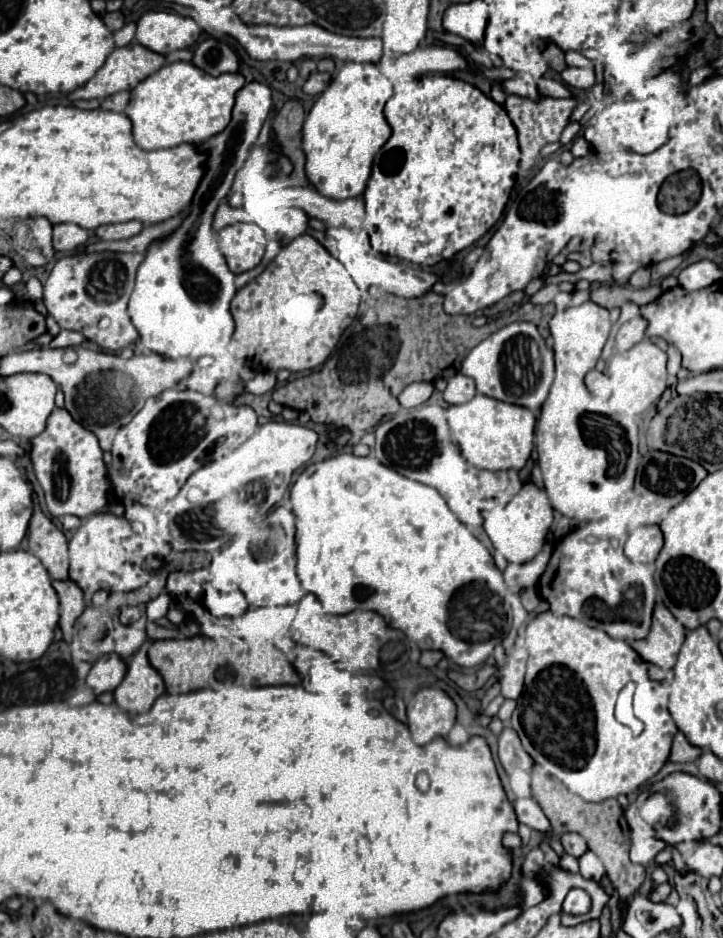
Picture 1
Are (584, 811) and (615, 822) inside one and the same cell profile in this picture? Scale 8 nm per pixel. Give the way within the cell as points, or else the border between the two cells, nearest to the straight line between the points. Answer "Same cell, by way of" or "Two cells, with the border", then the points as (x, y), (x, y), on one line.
Same cell, by way of (599, 826)

